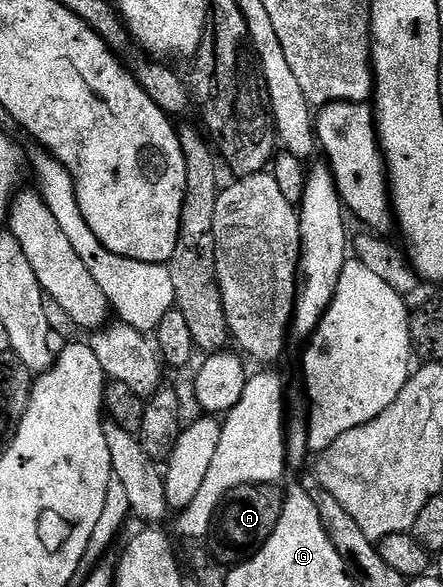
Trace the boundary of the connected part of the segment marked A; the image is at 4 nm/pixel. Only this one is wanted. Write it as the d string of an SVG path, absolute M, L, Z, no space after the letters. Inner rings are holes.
M247 485L230 491L210 524L208 542L212 557L222 564L248 562L260 550L261 545L275 532L279 516L283 512L286 491L281 486Z

